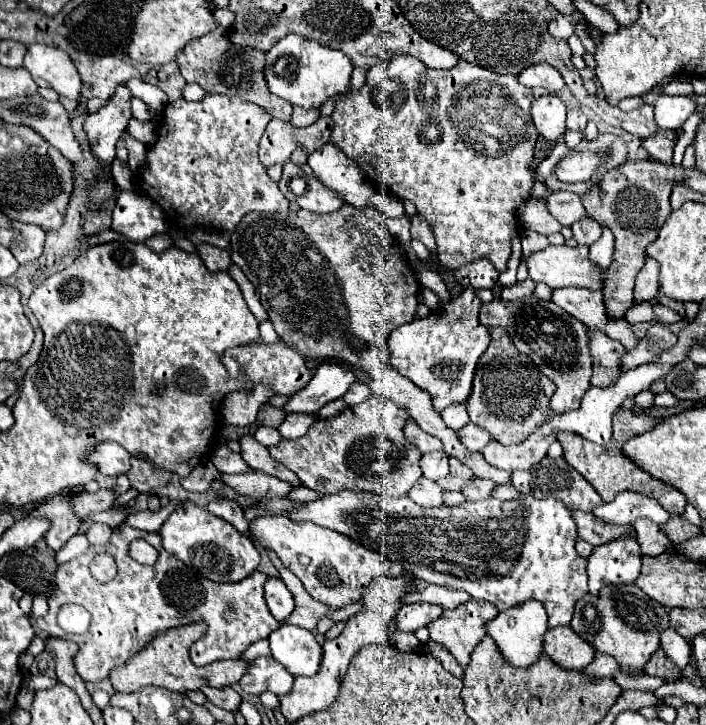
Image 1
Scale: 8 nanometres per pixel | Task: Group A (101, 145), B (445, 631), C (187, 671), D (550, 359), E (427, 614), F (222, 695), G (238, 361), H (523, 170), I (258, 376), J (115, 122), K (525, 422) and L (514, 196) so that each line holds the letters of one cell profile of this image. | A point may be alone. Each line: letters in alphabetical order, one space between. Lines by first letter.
A J
B
C
D
E
F
G I
H L
K

